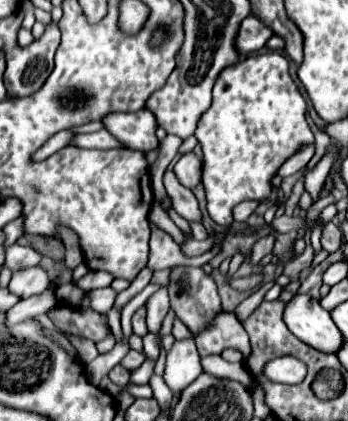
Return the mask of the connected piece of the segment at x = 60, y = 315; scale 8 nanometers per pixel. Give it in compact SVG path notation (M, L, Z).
M60 305L58 309L54 309L54 313L50 313L50 319L54 321L54 325L58 329L62 329L66 333L72 333L72 335L88 337L94 343L102 341L108 335L106 317L102 313L96 313L94 309L88 309L86 313L80 313L74 307Z

